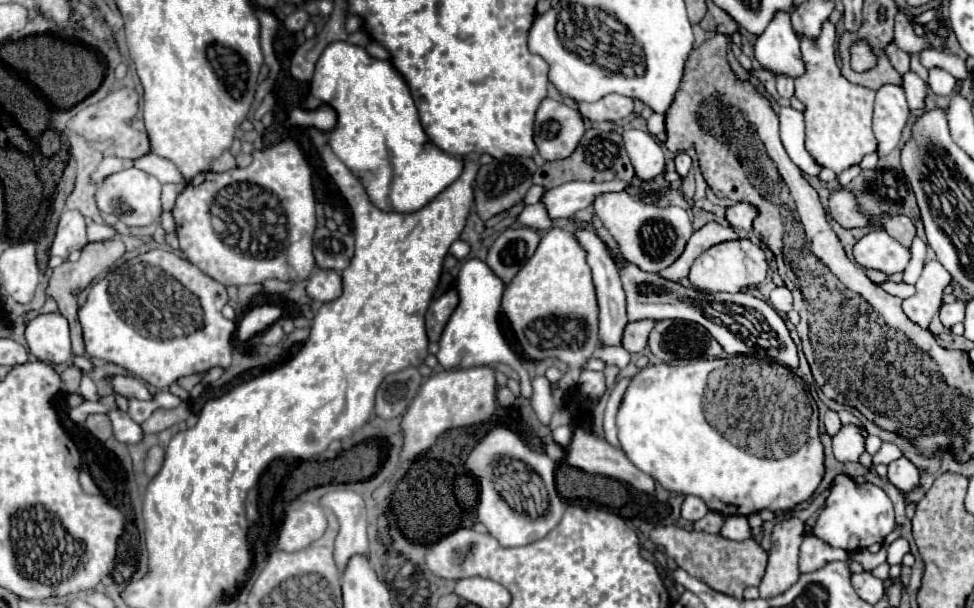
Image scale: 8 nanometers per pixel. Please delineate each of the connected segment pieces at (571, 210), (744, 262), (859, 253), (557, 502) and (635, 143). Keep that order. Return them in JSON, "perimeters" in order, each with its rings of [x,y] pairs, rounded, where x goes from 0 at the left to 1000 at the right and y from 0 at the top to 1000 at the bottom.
{"perimeters":[[[[585,298],[571,311],[565,311],[556,331],[563,340],[565,360],[573,357],[587,357],[595,344],[602,344],[610,334],[612,324],[630,314],[645,314],[649,311],[649,298],[618,298],[618,301],[604,301],[604,298]]],[[[758,393],[758,396],[739,400],[739,403],[725,410],[713,429],[706,459],[713,469],[713,475],[717,475],[721,482],[737,482],[737,479],[758,482],[762,472],[782,465],[786,459],[786,449],[789,449],[789,433],[786,433],[784,413],[768,393]]],[[[908,380],[889,383],[877,406],[875,419],[881,436],[910,452],[926,449],[934,429],[934,413]]],[[[507,702],[483,745],[478,758],[480,775],[493,791],[493,824],[491,824],[491,857],[501,870],[501,877],[515,900],[534,900],[559,887],[577,854],[581,827],[575,821],[569,794],[571,762],[559,742],[549,742],[534,722],[532,712],[520,702]]],[[[643,212],[639,219],[639,229],[655,294],[667,298],[669,291],[682,285],[680,238],[674,229],[669,229],[667,219],[655,212]]]]}

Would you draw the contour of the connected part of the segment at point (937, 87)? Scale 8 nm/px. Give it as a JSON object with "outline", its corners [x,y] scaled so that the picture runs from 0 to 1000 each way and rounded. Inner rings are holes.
{"outline":[[[955,113],[955,127],[953,127],[953,140],[955,140],[955,146],[961,153],[961,156],[975,156],[979,146],[982,146],[982,130],[975,123],[975,120],[971,120],[971,117],[967,117],[967,113]]]}

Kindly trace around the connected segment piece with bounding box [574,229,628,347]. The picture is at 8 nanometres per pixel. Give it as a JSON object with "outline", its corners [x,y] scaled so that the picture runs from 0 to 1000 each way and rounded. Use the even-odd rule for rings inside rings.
{"outline":[[[589,377],[589,387],[593,387],[593,396],[598,400],[598,406],[602,406],[602,416],[604,416],[602,426],[606,433],[610,469],[612,469],[614,505],[616,505],[616,564],[620,571],[637,567],[645,525],[643,525],[643,488],[641,488],[641,479],[639,479],[639,465],[634,459],[634,439],[622,419],[622,406],[620,406],[618,393],[614,393],[614,387],[610,387],[608,380],[593,380],[593,377]]]}

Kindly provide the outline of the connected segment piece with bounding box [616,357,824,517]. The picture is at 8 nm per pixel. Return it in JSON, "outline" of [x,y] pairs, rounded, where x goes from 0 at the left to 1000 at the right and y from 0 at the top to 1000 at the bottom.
{"outline":[[[692,590],[687,597],[676,597],[661,604],[645,633],[639,666],[634,673],[634,725],[643,752],[661,778],[671,785],[682,804],[700,814],[719,817],[729,840],[741,847],[772,847],[784,837],[789,840],[809,840],[819,827],[834,817],[846,785],[846,735],[840,715],[840,699],[830,709],[830,725],[817,745],[805,755],[780,755],[764,738],[752,732],[735,706],[727,699],[721,676],[721,646],[725,637],[725,620],[731,607],[741,604],[743,590]]]}

